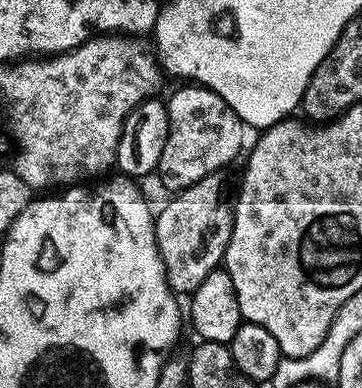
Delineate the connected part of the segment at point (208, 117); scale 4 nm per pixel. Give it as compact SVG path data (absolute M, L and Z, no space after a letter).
M181 84L170 98L169 135L163 144L163 156L159 156L156 173L161 174L161 182L169 192L185 192L196 182L212 176L216 170L229 166L237 157L258 145L258 127L247 124L235 111L205 86Z

